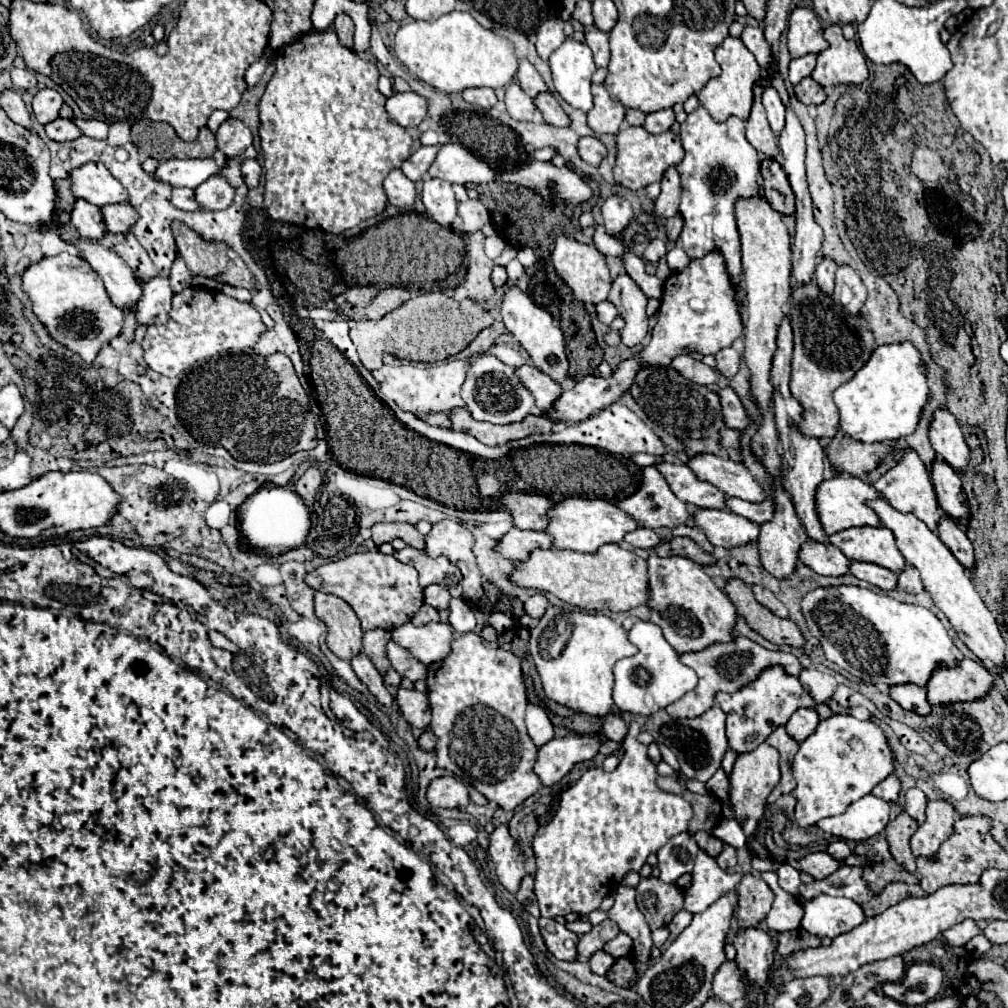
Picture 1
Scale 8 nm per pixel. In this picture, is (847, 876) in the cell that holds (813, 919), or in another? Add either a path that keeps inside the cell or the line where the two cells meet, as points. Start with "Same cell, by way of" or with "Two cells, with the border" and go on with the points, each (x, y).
Two cells, with the border (803, 904), (819, 897), (819, 894), (826, 894), (849, 897), (862, 906)

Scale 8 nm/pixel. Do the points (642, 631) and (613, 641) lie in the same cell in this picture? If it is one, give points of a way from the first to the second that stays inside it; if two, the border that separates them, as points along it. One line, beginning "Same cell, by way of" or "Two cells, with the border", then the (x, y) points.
Two cells, with the border (614, 709), (612, 697), (614, 665), (620, 659), (633, 657), (637, 653), (637, 647), (633, 643), (629, 642), (628, 632)

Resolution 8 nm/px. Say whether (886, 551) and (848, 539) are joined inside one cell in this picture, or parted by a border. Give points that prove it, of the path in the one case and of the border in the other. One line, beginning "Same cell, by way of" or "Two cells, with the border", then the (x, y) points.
Same cell, by way of (865, 546)

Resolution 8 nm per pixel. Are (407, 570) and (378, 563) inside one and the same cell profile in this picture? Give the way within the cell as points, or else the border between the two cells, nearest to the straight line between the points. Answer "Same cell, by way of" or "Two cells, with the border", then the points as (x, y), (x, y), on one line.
Same cell, by way of (387, 580)

